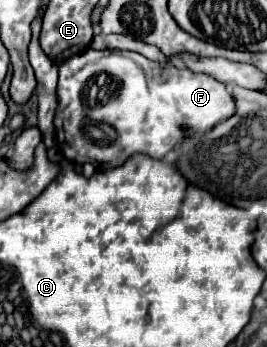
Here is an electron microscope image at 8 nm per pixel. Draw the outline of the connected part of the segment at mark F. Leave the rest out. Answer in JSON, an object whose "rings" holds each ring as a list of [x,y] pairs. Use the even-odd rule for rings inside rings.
{"rings":[[[114,49],[96,61],[88,61],[88,51],[84,51],[82,55],[74,55],[60,63],[58,71],[54,129],[64,157],[78,165],[94,163],[98,169],[114,169],[124,165],[132,155],[162,159],[180,141],[182,125],[198,135],[234,115],[234,99],[220,81],[186,67],[178,69],[168,61],[152,63],[140,59],[140,63],[134,63],[130,55],[120,49]],[[96,73],[108,73],[108,77],[120,81],[120,93],[116,93],[108,105],[88,105],[88,101],[84,101],[88,77],[96,77]],[[106,129],[112,131],[112,139],[104,137]]]}

